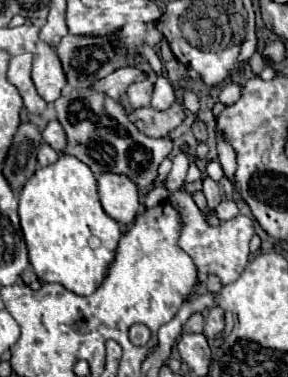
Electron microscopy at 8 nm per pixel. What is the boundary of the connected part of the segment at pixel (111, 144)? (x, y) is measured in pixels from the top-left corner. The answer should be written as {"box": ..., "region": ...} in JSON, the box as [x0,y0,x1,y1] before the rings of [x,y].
{"box":[55,21,171,193],"region":[[[135,21],[127,23],[109,37],[97,35],[65,35],[57,45],[57,55],[67,75],[67,87],[63,95],[55,101],[57,119],[67,133],[67,149],[65,153],[83,161],[95,175],[111,171],[111,173],[127,173],[143,193],[149,193],[155,185],[155,175],[159,163],[169,155],[171,141],[169,139],[153,139],[141,133],[133,121],[129,119],[125,107],[119,99],[111,99],[101,91],[95,91],[95,81],[107,77],[115,69],[127,67],[135,63],[147,35],[147,23]]]}

